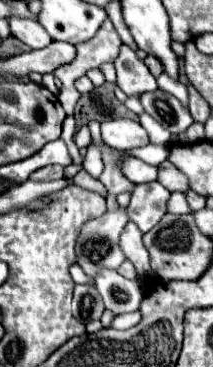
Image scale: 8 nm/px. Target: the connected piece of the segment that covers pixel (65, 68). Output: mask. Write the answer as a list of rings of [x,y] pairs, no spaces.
[[[107,19],[93,39],[77,45],[77,57],[71,65],[61,65],[53,71],[53,75],[59,77],[63,83],[57,98],[61,101],[66,115],[73,115],[75,105],[81,96],[74,86],[75,81],[83,77],[89,69],[99,67],[107,61],[115,61],[115,57],[119,55],[119,47],[121,39],[113,29],[113,23]]]

